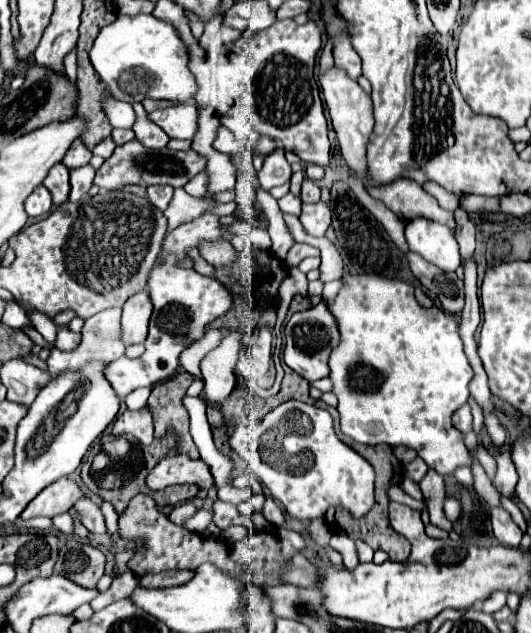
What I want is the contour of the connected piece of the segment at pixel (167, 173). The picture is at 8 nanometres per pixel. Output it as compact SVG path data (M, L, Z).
M128 141L124 145L118 145L110 159L104 161L104 165L96 171L94 185L100 189L120 189L126 185L172 185L172 187L184 187L194 175L206 169L206 157L188 149L188 151L170 151L170 149L150 149L144 147L140 141Z

